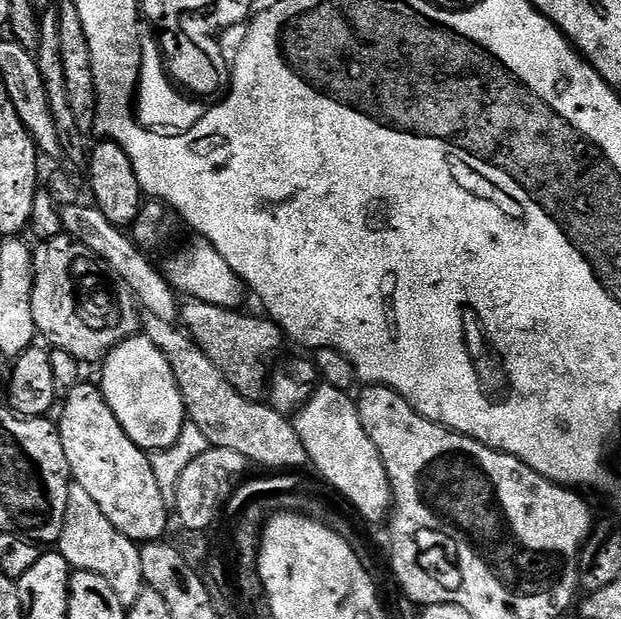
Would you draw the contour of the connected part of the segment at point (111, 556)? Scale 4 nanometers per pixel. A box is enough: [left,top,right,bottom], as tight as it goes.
[59,490,142,584]

